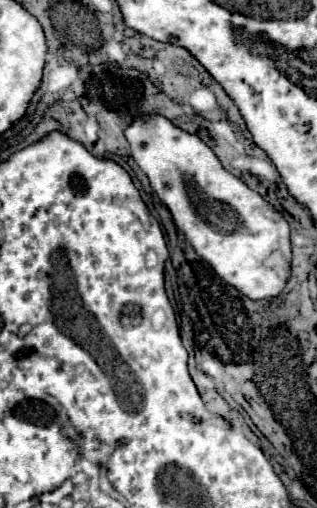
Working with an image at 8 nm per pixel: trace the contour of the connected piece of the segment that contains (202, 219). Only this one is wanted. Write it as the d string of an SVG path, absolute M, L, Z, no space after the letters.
M156 116L138 118L126 128L126 140L140 170L148 176L150 186L158 198L172 212L174 224L186 234L196 254L206 260L214 272L230 286L240 290L250 300L278 298L290 278L292 250L290 250L290 226L280 212L276 212L258 192L250 190L242 180L222 168L214 152L194 134L176 128L170 120Z

